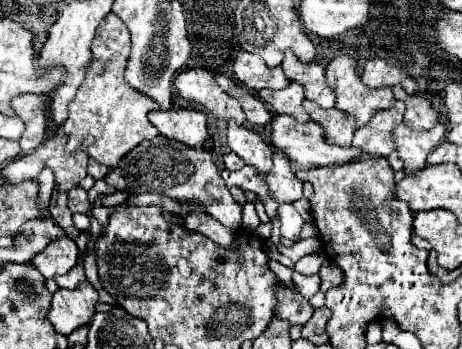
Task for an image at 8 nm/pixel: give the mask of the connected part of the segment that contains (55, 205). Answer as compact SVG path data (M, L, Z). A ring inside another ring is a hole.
M55 187L55 189L53 189L53 195L51 195L49 211L51 211L53 219L67 231L67 237L77 239L79 229L75 229L75 227L73 227L73 221L71 221L71 211L69 211L69 207L67 207L67 193L63 193L63 191L59 191L59 189Z

